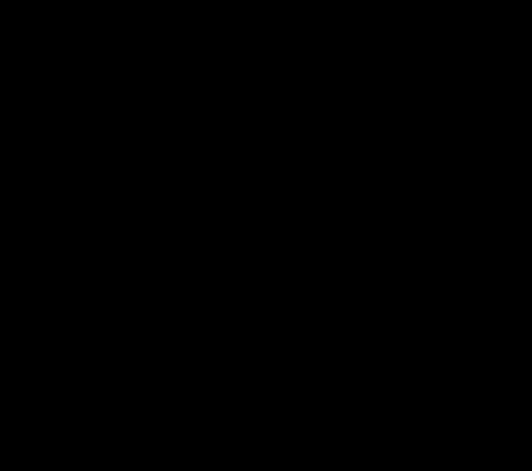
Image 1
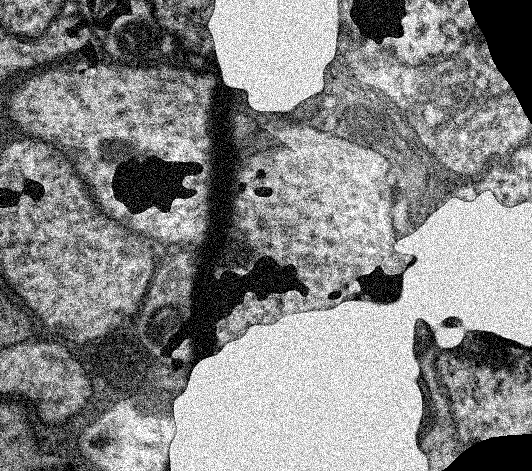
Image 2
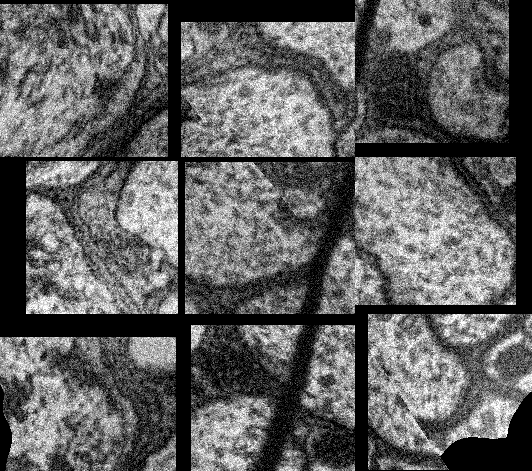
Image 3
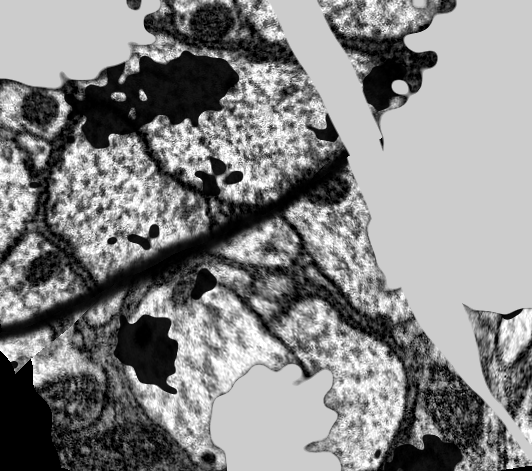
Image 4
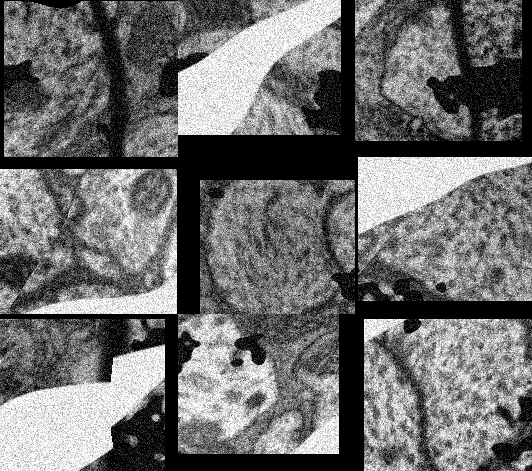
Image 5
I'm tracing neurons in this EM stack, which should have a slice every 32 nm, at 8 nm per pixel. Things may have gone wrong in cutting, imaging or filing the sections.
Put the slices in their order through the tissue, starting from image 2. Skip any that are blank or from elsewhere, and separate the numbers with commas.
2, 5, 4, 3

